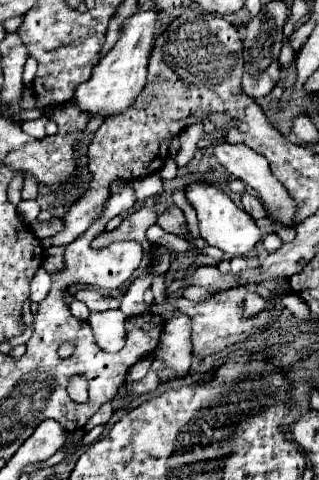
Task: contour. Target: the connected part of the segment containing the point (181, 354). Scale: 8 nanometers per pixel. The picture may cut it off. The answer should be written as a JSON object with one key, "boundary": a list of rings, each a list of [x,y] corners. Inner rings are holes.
{"boundary":[[[172,313],[172,317],[164,321],[154,357],[178,375],[186,375],[192,367],[190,349],[190,319],[184,313]]]}

